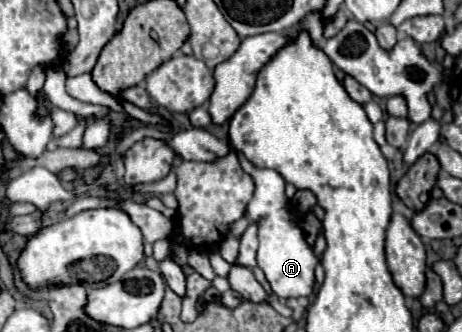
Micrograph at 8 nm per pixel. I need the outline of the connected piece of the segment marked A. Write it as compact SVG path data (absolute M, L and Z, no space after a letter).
M241 158L241 166L247 174L251 174L254 182L253 200L247 204L245 216L249 220L257 220L259 224L259 250L257 250L257 266L265 272L271 290L279 298L299 298L311 296L315 284L315 266L319 258L313 254L311 246L305 242L303 230L297 224L295 214L289 210L285 198L285 180L281 174L269 168L255 168L245 164Z

